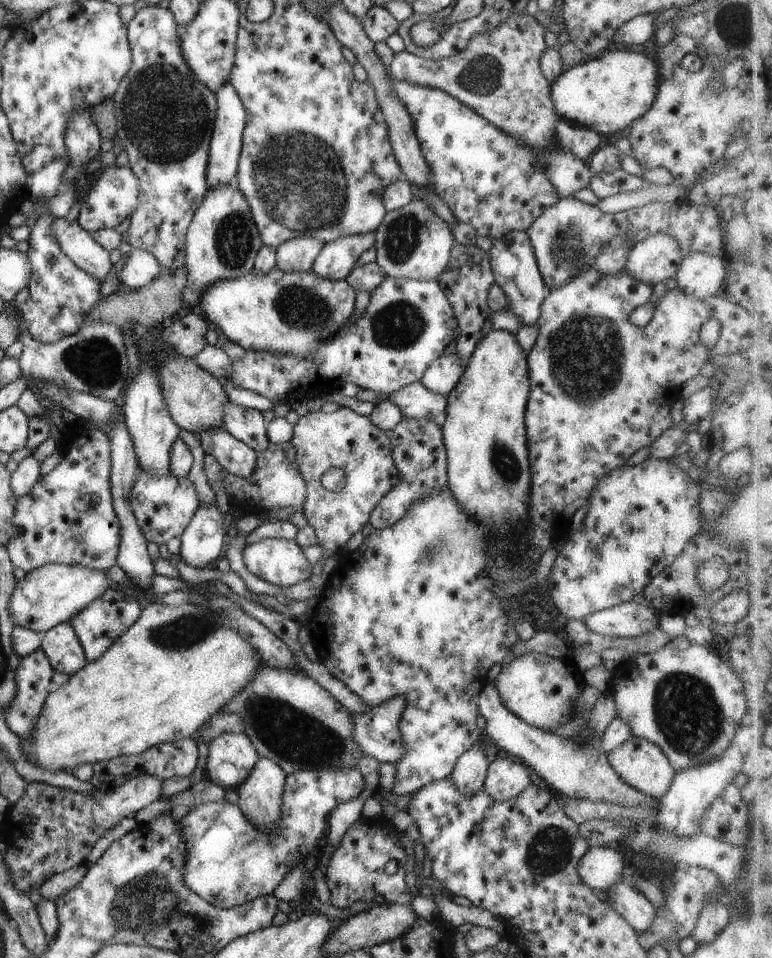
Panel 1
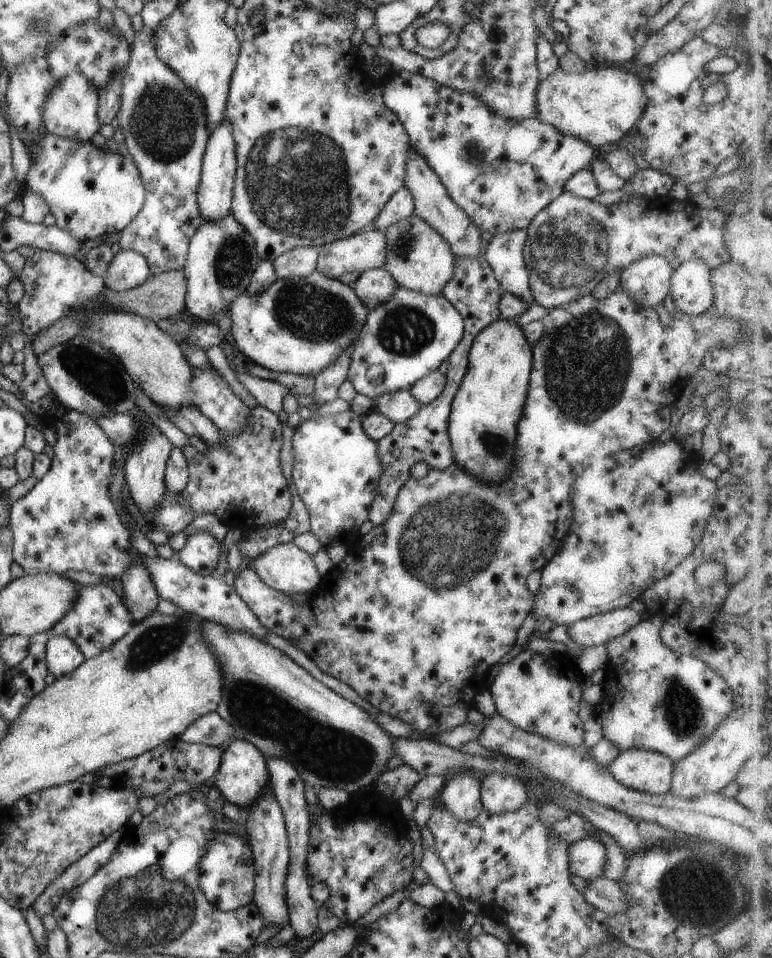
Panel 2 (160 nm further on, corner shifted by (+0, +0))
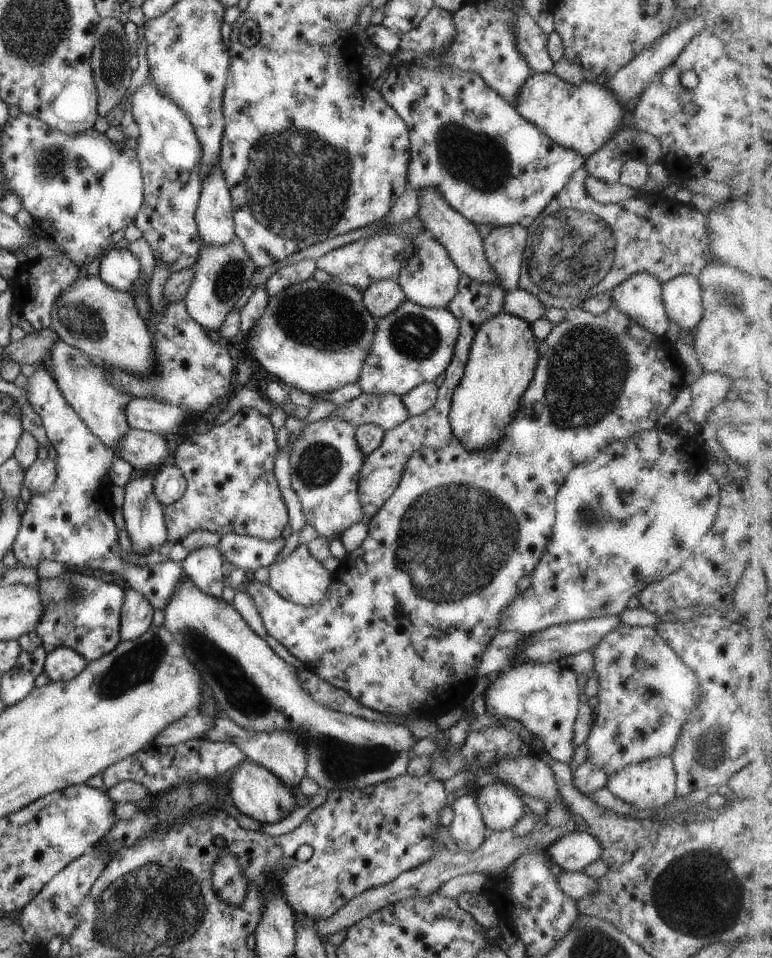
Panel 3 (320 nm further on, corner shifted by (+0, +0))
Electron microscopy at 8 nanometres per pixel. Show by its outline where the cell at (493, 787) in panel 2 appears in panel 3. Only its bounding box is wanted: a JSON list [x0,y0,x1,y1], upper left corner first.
[474,784,526,832]

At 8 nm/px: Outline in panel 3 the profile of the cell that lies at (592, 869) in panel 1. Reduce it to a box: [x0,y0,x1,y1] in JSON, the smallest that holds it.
[545,831,600,872]

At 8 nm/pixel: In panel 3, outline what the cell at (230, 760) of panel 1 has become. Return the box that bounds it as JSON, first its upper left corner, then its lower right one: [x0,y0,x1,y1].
[227,759,295,823]

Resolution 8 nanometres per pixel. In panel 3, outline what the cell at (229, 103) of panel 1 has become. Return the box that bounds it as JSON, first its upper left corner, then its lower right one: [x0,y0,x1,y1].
[194,162,234,247]

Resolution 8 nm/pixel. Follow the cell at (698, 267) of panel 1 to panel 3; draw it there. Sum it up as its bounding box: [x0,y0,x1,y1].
[661,274,702,334]

